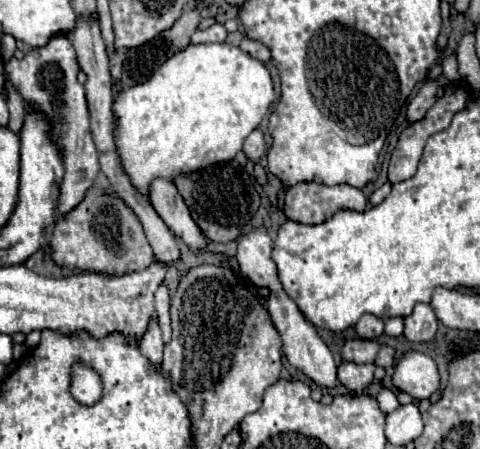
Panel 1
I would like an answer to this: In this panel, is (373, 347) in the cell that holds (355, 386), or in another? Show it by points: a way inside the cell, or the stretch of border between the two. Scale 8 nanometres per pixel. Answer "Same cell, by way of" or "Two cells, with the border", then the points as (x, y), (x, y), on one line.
Two cells, with the border (344, 361), (353, 362), (356, 364), (374, 363)

